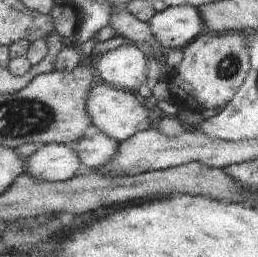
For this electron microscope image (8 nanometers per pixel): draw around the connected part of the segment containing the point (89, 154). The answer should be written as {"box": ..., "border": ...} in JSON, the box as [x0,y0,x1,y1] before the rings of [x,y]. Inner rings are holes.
{"box":[69,124,121,170],"border":[[[93,124],[81,140],[69,143],[71,150],[78,154],[85,170],[97,169],[108,164],[120,150],[121,142],[110,138]]]}

